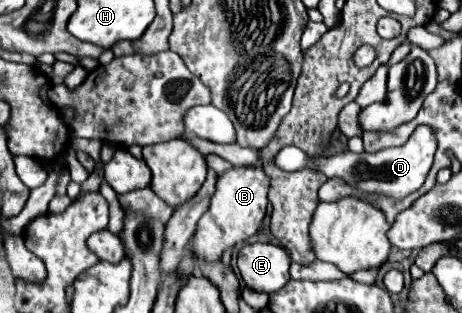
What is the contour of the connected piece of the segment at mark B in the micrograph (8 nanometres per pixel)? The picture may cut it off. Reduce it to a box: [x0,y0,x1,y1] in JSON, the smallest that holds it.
[192,167,270,261]

